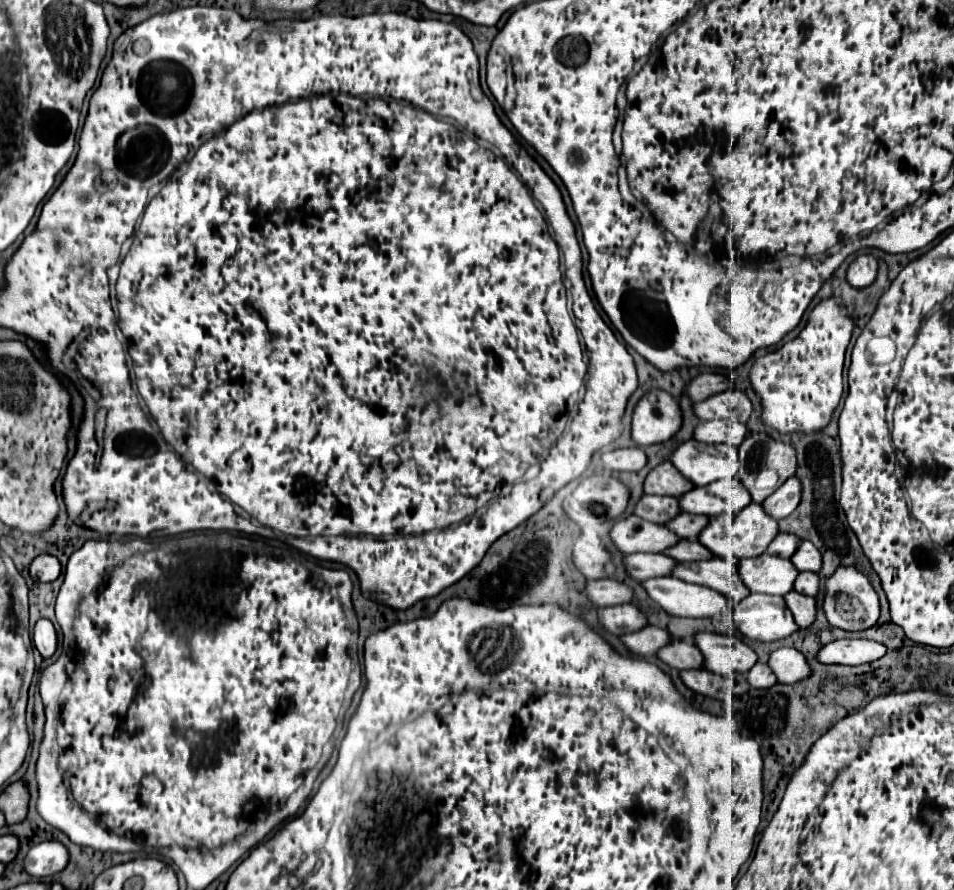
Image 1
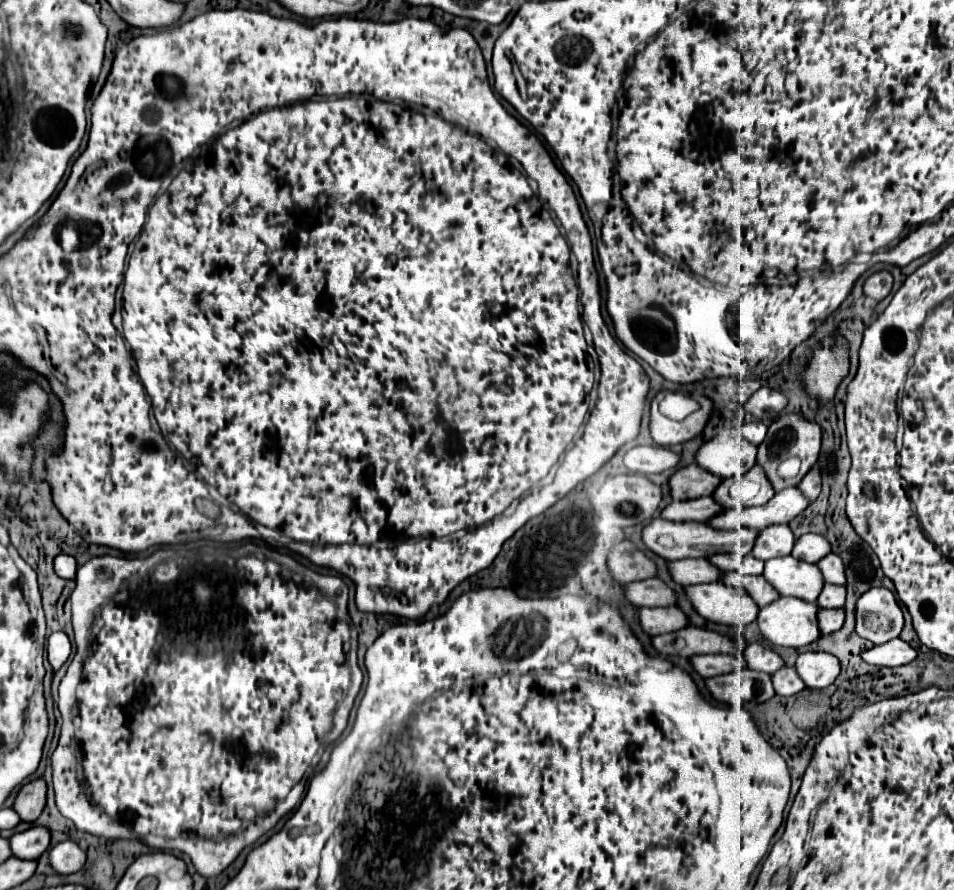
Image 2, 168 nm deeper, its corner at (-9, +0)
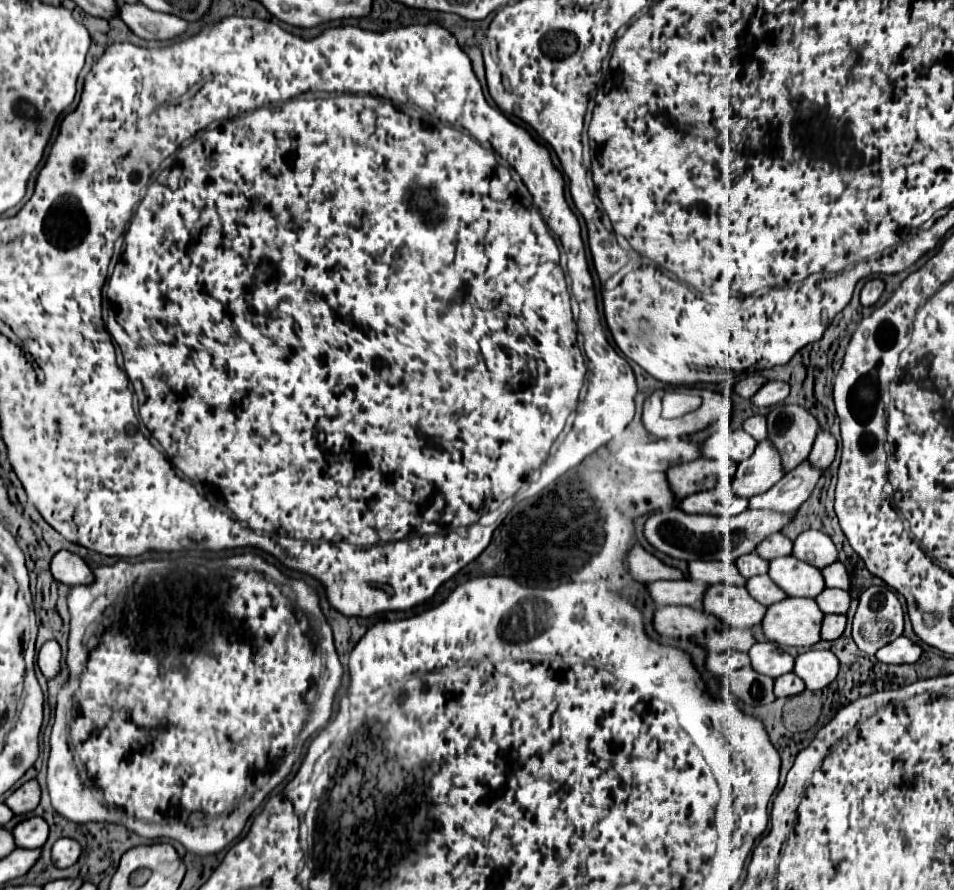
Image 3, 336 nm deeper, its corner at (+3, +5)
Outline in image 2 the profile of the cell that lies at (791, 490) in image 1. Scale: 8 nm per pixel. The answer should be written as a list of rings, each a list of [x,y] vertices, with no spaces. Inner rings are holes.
[[[816,464],[806,476],[804,476],[804,480],[800,482],[800,490],[804,492],[804,496],[812,502],[812,500],[816,500],[818,498],[818,494],[820,494],[820,486],[822,486],[822,476],[820,476],[820,466]]]

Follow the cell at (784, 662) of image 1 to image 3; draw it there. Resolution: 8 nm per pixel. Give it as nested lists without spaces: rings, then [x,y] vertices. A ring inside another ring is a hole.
[[[812,649],[796,657],[794,673],[804,681],[806,689],[818,691],[836,679],[838,659],[832,651]]]

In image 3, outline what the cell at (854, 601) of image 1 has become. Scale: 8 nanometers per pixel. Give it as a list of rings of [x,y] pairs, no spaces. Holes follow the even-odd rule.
[[[868,587],[860,595],[860,603],[852,621],[852,639],[856,645],[874,655],[892,639],[900,637],[904,629],[904,611],[890,587]],[[876,597],[876,607],[874,607]]]

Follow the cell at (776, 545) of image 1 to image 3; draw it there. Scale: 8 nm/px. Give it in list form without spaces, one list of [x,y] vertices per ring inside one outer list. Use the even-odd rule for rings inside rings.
[[[804,531],[796,537],[792,555],[800,561],[806,561],[818,569],[834,563],[838,559],[838,551],[830,537],[826,537],[822,531]]]

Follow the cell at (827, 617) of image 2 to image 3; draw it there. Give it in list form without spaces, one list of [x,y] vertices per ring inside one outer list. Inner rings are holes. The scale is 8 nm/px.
[[[824,615],[822,619],[822,639],[826,641],[834,641],[842,635],[846,627],[846,615]]]

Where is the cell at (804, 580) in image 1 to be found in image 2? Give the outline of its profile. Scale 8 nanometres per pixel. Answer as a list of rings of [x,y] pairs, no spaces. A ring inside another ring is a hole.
[[[824,584],[824,590],[818,598],[820,608],[844,608],[844,602],[846,602],[846,588],[844,586]]]

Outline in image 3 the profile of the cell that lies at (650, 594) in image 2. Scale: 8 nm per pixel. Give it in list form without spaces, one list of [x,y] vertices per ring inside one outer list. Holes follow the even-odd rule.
[[[652,581],[646,591],[656,605],[698,605],[706,585],[694,581]]]

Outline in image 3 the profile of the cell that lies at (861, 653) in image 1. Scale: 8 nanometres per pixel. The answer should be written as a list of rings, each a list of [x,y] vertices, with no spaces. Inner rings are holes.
[[[898,637],[892,643],[876,651],[876,659],[882,663],[916,663],[922,649],[908,637]]]

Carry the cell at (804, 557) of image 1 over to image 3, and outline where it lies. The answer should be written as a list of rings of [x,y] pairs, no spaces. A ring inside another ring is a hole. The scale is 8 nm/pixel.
[[[840,561],[830,563],[820,571],[822,571],[822,577],[826,581],[826,587],[836,587],[836,589],[848,589],[850,587],[850,577],[846,573],[846,567]]]

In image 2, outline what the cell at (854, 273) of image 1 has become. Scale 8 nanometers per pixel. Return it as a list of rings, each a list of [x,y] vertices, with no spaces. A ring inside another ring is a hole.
[[[876,272],[864,282],[864,294],[874,300],[884,300],[892,290],[892,282],[890,272]]]

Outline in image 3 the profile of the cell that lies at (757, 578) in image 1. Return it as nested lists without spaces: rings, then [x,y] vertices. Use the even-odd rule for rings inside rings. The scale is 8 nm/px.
[[[792,555],[772,559],[768,575],[790,597],[816,597],[826,587],[820,569]]]

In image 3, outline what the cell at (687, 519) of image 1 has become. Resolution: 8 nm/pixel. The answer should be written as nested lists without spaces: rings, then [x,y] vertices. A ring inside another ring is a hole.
[[[808,461],[788,471],[774,487],[766,493],[756,495],[748,501],[748,509],[770,509],[774,513],[796,511],[812,493],[822,471],[812,467]]]

